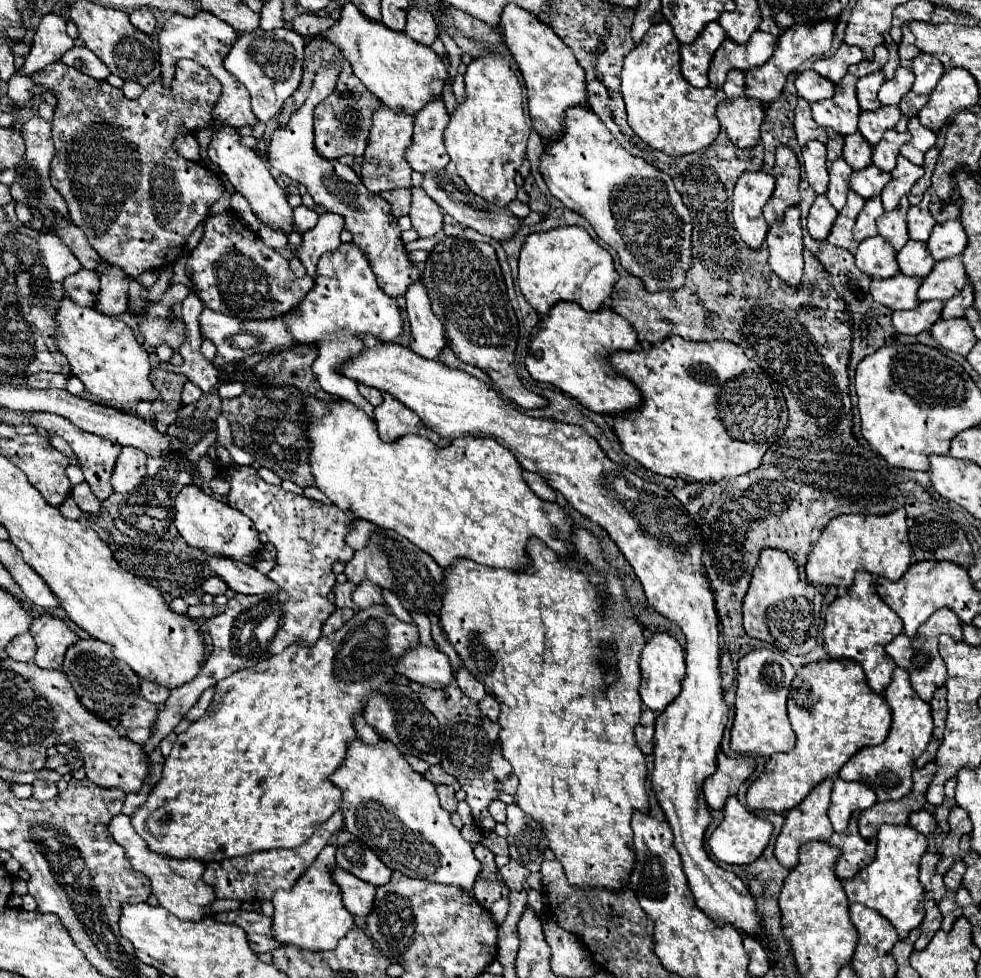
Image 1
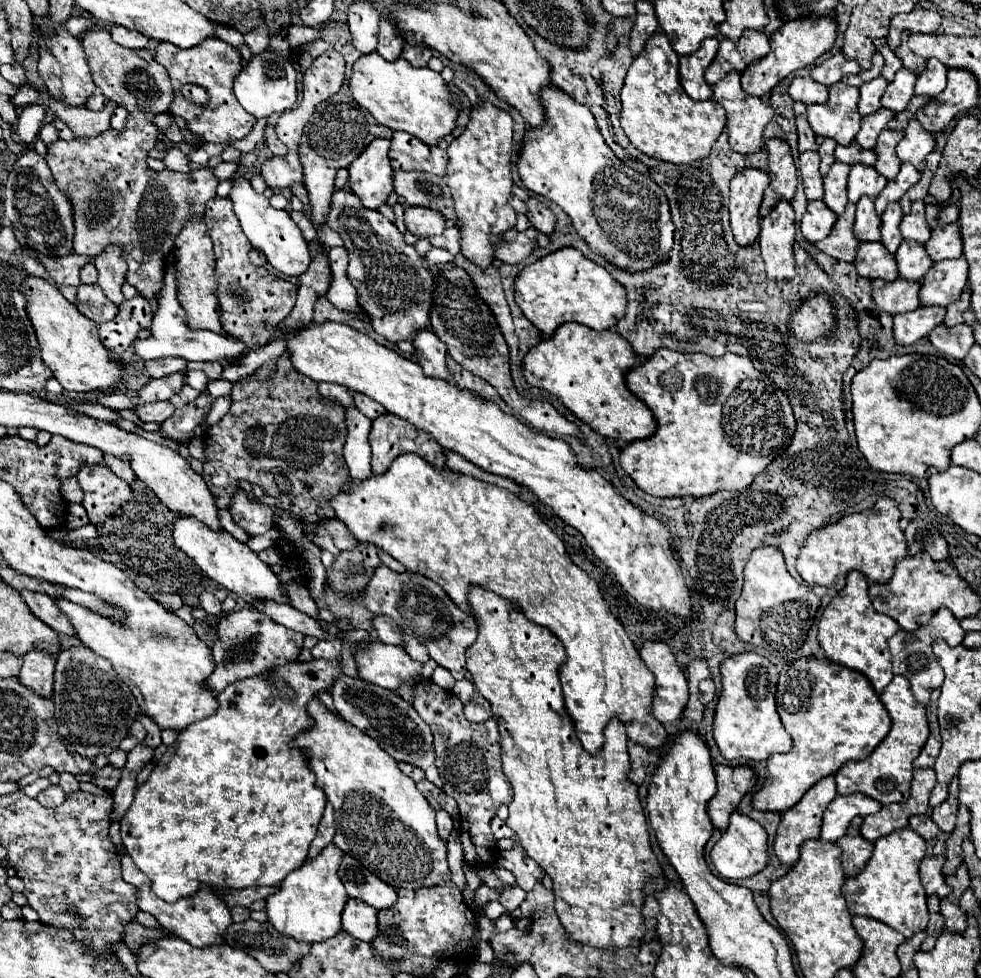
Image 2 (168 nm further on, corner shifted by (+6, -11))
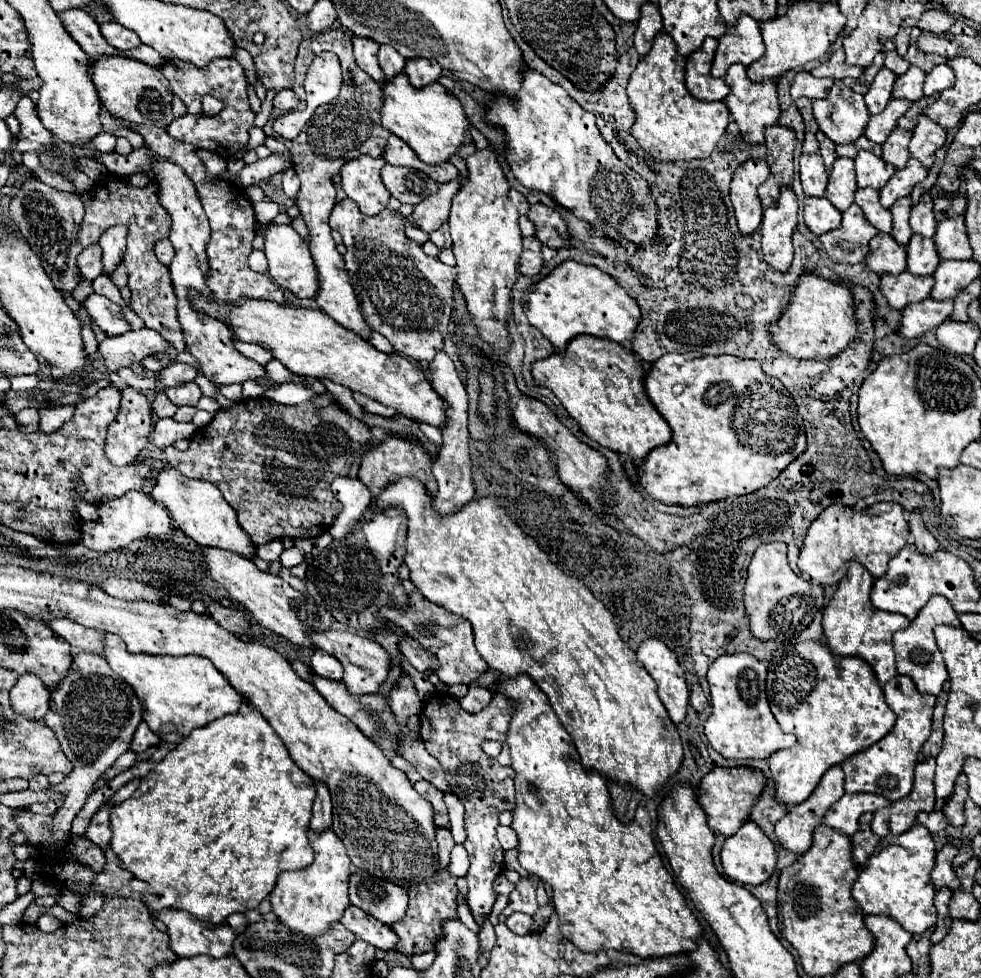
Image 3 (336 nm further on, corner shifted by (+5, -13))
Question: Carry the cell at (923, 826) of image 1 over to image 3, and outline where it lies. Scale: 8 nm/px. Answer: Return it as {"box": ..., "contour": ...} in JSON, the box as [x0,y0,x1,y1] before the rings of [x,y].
{"box":[918,810,948,834],"contour":[[[932,810],[932,812],[920,812],[918,814],[918,822],[922,824],[922,826],[926,826],[932,834],[936,834],[936,832],[942,832],[946,826],[948,826],[948,818],[944,816],[944,812],[942,810]]]}

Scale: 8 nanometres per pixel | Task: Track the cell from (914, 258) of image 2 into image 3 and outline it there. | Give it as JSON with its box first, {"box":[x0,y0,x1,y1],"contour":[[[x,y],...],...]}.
{"box":[908,234,940,276],"contour":[[[914,234],[908,244],[908,272],[916,276],[930,276],[934,274],[940,256],[936,250],[936,244],[932,238],[924,238],[920,234]]]}

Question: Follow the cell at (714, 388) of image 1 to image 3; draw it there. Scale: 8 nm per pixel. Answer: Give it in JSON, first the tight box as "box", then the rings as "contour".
{"box":[638,354,806,506],"contour":[[[664,354],[664,356],[660,356],[660,360],[654,362],[652,370],[648,372],[648,376],[644,380],[644,386],[646,386],[646,392],[650,396],[650,402],[656,406],[656,410],[664,416],[664,420],[672,428],[672,440],[666,446],[654,448],[654,452],[646,456],[646,460],[642,462],[640,472],[638,472],[640,484],[658,502],[678,504],[678,506],[698,506],[698,504],[718,502],[718,500],[724,500],[724,498],[730,498],[730,496],[752,494],[760,488],[766,488],[774,478],[778,478],[778,474],[792,460],[796,460],[806,450],[806,432],[804,432],[802,416],[798,414],[798,408],[796,408],[790,392],[784,388],[784,384],[778,378],[766,376],[762,372],[762,366],[760,366],[758,360],[746,360],[746,358],[736,358],[736,356],[694,356],[692,358],[688,354]]]}

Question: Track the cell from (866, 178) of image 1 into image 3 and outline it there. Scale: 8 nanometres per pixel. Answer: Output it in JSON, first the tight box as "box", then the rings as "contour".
{"box":[856,150,896,190],"contour":[[[862,150],[856,158],[856,178],[858,178],[858,188],[866,188],[872,186],[876,190],[880,190],[896,172],[896,168],[892,164],[886,164],[882,158],[874,156],[872,152]]]}

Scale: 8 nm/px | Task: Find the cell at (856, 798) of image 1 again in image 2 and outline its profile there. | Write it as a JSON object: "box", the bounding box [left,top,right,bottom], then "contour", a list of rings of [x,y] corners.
{"box":[821,794,881,842],"contour":[[[847,794],[847,796],[837,796],[825,810],[823,814],[823,826],[821,826],[821,838],[827,842],[839,840],[849,822],[855,816],[869,816],[875,814],[881,808],[879,802],[873,798],[867,798],[865,794]]]}

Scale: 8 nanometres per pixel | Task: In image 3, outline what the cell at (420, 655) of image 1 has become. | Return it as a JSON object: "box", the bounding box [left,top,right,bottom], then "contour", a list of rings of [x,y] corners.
{"box":[312,630,390,694],"contour":[[[328,630],[328,632],[320,632],[316,636],[312,636],[312,642],[328,652],[330,656],[334,656],[342,666],[344,666],[344,678],[342,682],[346,684],[346,690],[350,694],[376,694],[380,684],[386,680],[388,676],[388,668],[390,668],[390,654],[374,640],[368,640],[364,636],[358,636],[352,630]]]}

